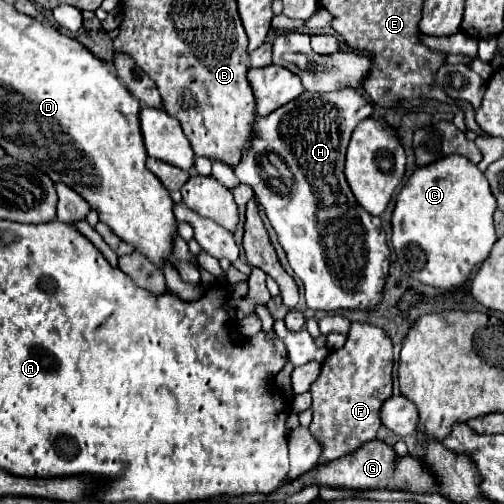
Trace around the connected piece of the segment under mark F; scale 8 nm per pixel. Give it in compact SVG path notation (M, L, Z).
M355 322L343 348L329 352L321 364L319 378L311 384L311 434L323 444L319 464L335 460L357 450L363 442L375 438L381 426L381 404L391 398L393 344L391 338L373 324Z

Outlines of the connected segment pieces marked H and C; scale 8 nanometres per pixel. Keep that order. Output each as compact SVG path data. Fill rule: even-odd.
M349 90L313 94L303 92L293 102L277 108L269 116L257 116L249 148L243 152L233 174L249 184L259 198L271 226L279 236L289 266L303 280L307 306L313 310L335 312L341 308L371 308L381 300L381 290L389 270L389 246L381 220L365 212L345 180L345 152L355 126L373 114L373 104Z
M451 154L433 164L417 168L401 188L391 216L393 248L403 274L439 290L459 288L479 268L479 264L487 258L487 254L495 244L495 228L493 228L495 208L497 204L489 190L485 174L465 156ZM413 250L421 252L421 258L415 262L411 258Z

